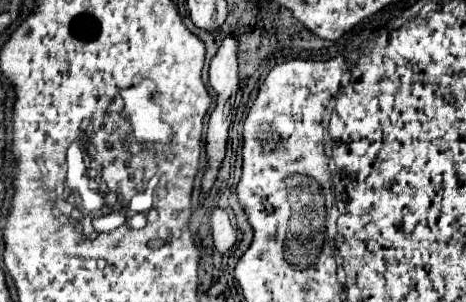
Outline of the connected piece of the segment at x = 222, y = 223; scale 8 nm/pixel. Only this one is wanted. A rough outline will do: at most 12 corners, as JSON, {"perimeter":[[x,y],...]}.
{"perimeter":[[219,207],[211,213],[213,245],[219,253],[237,241],[237,229]]}

